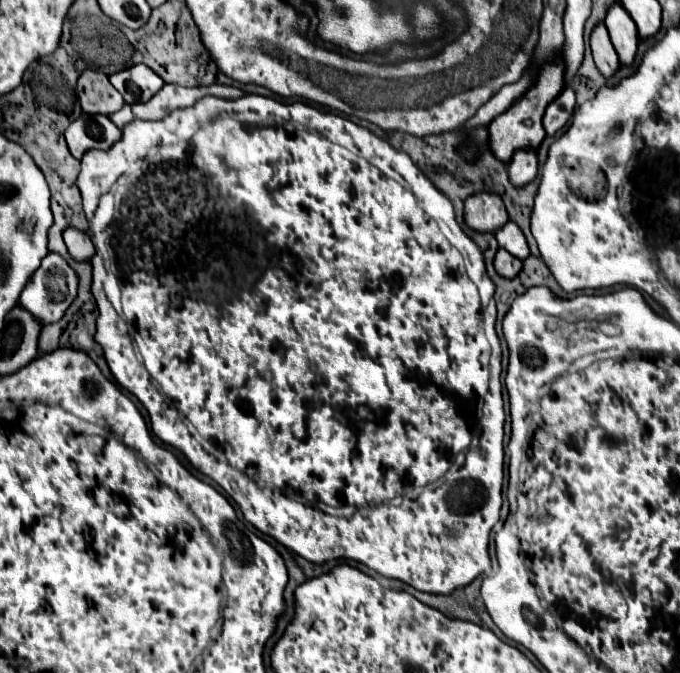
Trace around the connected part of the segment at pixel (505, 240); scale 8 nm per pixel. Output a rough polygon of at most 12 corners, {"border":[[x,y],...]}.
{"border":[[514,221],[496,231],[500,247],[520,261],[530,255],[526,237]]}

